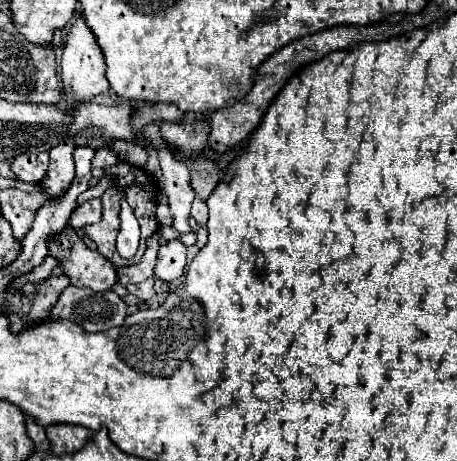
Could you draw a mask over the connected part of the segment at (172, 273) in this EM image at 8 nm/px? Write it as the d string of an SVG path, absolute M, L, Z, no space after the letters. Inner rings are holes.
M179 238L169 240L163 248L159 248L155 276L165 282L173 282L183 276L183 268L185 268L185 244Z

